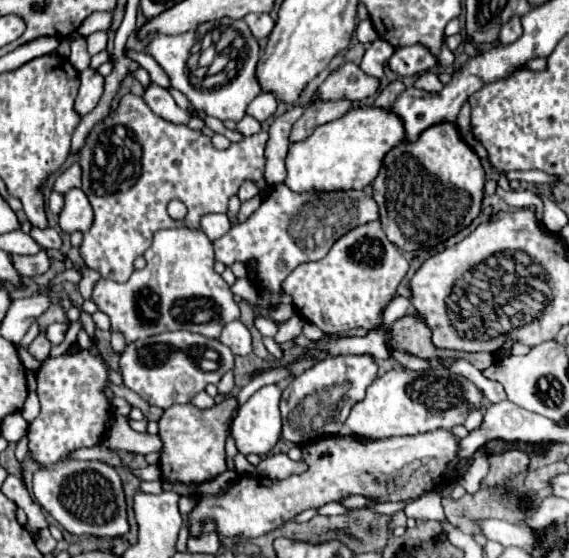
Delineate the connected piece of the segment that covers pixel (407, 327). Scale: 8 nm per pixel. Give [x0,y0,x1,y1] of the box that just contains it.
[389,314,467,360]

